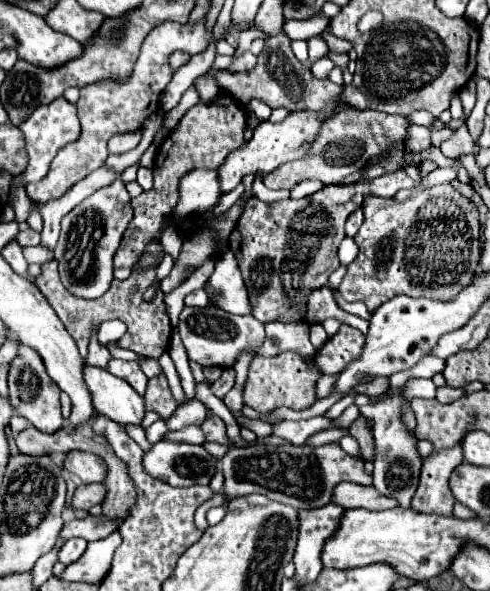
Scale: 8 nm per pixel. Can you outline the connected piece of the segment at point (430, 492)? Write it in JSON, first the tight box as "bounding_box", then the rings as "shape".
{"bounding_box":[411,443,461,515],"shape":[[[461,443],[449,451],[433,451],[423,463],[419,487],[411,501],[411,507],[421,513],[451,515],[455,499],[449,491],[449,475],[459,467],[461,461]]]}

